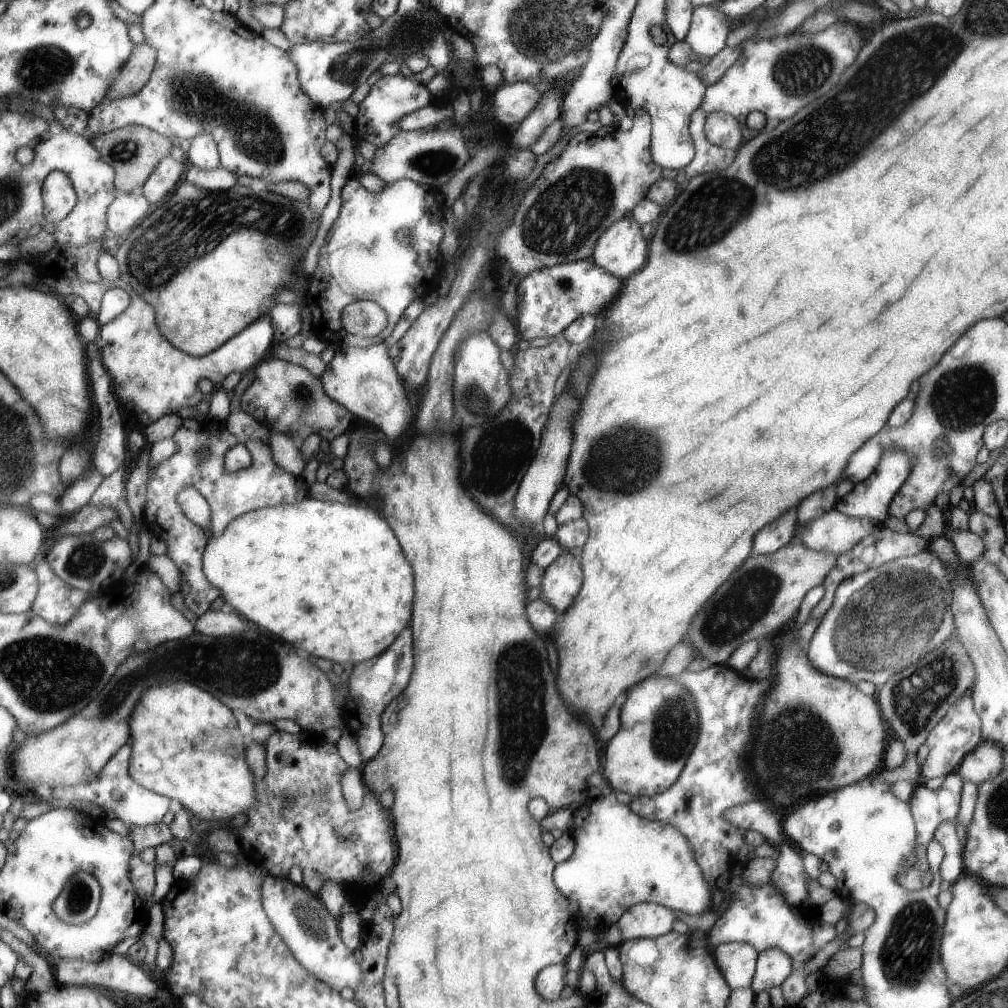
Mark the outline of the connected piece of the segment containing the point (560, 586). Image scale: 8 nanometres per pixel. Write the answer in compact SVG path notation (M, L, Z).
M562 549L561 554L544 568L539 584L539 597L561 615L571 606L582 585L581 563L575 560L569 551Z

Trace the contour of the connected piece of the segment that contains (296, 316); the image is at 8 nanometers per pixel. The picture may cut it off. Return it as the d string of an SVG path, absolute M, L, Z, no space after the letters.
M277 303L271 310L274 342L279 344L293 338L295 334L302 332L302 308L300 303L285 305Z

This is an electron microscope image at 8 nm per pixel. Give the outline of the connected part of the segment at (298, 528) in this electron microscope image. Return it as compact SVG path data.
M309 496L295 504L263 507L245 513L237 517L220 537L211 537L204 552L204 571L213 586L221 590L227 608L242 614L259 629L265 628L271 634L279 636L281 640L297 644L297 648L307 648L309 654L313 654L317 658L327 658L333 663L351 662L356 665L381 656L399 638L399 634L405 630L405 626L409 626L409 622L413 618L413 600L415 600L413 568L397 540L397 534L393 532L393 528L377 512L373 514L373 510L369 506L353 506L351 504L345 506L345 504L315 500Z

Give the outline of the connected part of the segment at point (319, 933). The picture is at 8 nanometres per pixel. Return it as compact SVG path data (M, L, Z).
M267 875L262 887L264 908L289 949L301 964L316 974L323 982L336 991L351 988L354 991L364 981L362 963L359 964L345 946L341 938L339 920L321 902L319 895L311 892L301 884L295 884L287 877Z

